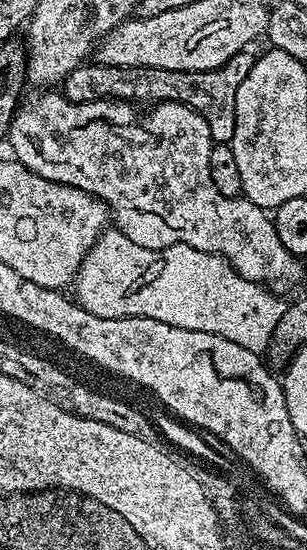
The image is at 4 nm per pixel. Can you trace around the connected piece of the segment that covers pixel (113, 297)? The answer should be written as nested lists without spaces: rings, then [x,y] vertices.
[[[117,228],[103,230],[94,247],[86,253],[86,259],[78,270],[77,286],[76,301],[88,312],[92,312],[92,316],[151,318],[176,328],[188,328],[192,332],[212,332],[260,356],[269,351],[272,332],[287,307],[285,301],[278,299],[281,297],[277,293],[271,292],[261,282],[250,282],[240,276],[219,254],[200,252],[184,244],[159,250],[140,248],[140,244],[132,244],[132,240],[128,240],[128,236],[124,236],[124,232]]]

